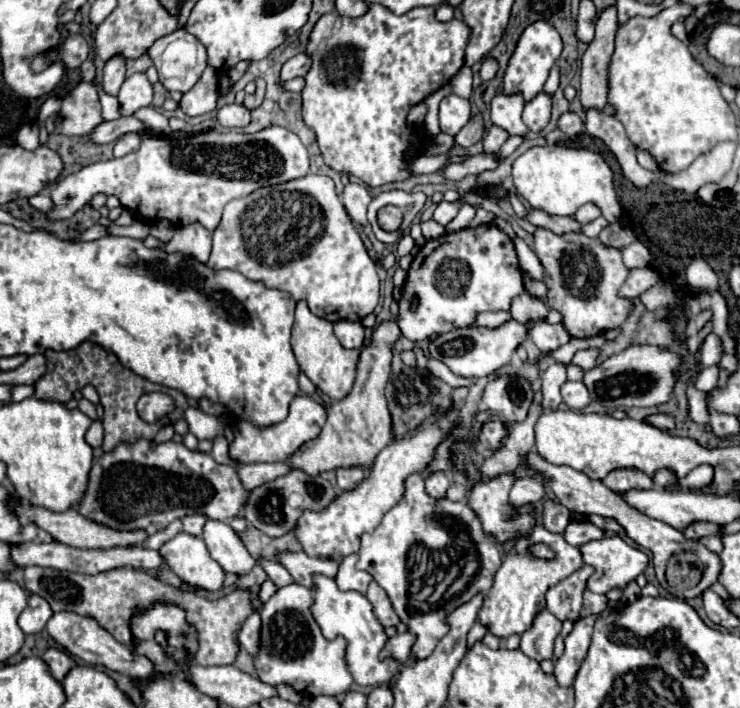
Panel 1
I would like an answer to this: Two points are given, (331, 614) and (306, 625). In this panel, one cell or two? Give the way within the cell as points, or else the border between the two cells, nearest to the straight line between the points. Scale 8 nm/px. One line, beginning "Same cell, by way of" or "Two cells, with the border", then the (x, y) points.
Two cells, with the border (311, 589), (312, 603), (310, 612), (314, 620), (316, 620), (322, 634), (328, 640), (333, 640), (339, 635), (345, 637), (347, 640), (346, 651)

